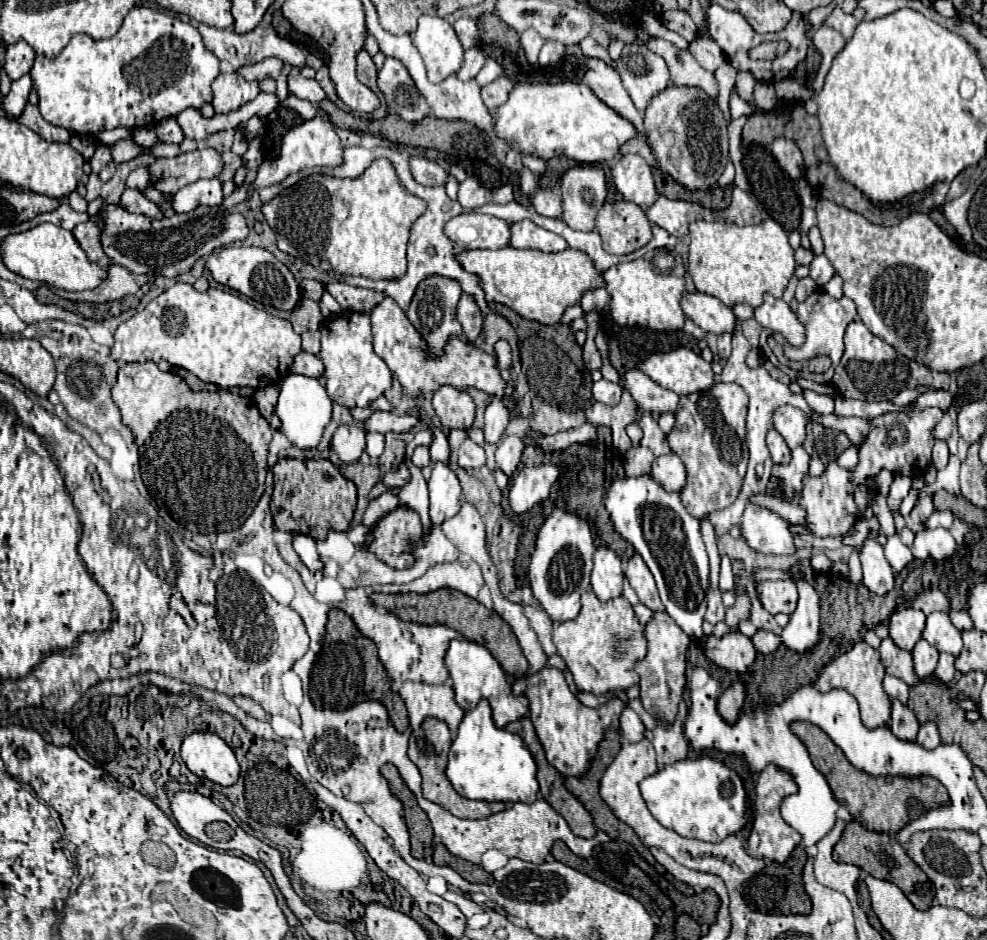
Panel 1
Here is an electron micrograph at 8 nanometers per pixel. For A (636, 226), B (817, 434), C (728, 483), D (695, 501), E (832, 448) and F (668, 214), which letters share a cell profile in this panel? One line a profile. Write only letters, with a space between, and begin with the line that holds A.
A
B E
C D
F

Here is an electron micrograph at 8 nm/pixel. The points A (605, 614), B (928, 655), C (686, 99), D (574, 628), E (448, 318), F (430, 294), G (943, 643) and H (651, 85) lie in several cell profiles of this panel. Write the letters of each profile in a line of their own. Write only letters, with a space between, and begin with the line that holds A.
A D
B
C
E F
G
H

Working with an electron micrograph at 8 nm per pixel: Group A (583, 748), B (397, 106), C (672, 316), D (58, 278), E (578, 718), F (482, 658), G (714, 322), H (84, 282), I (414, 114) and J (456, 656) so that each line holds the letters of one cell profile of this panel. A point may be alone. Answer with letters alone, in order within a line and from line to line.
A E
B I
C
D H
F J
G

